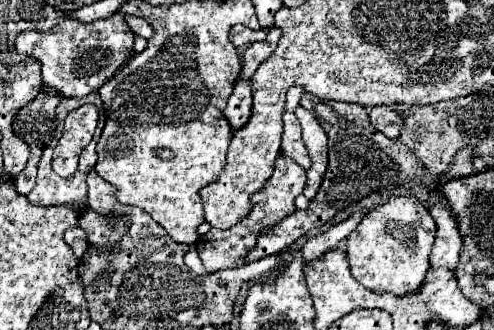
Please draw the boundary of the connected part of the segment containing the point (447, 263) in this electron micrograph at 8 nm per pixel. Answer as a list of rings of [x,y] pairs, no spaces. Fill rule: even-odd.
[[[433,190],[429,196],[429,212],[437,222],[437,234],[435,244],[431,250],[431,268],[449,268],[455,270],[459,264],[459,252],[461,252],[461,236],[457,230],[457,222],[451,216],[449,202]]]

